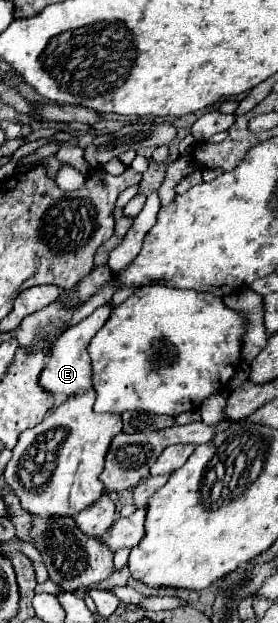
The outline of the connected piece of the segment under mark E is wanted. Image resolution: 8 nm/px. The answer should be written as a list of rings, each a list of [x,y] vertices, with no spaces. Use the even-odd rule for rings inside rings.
[[[102,305],[90,317],[86,317],[78,325],[70,327],[56,339],[56,343],[50,349],[50,361],[46,363],[46,367],[42,369],[42,375],[38,379],[38,383],[44,391],[48,391],[52,395],[62,395],[64,399],[90,391],[90,357],[86,355],[86,347],[88,347],[90,339],[96,335],[96,331],[106,323],[110,313],[112,313],[112,307]]]

